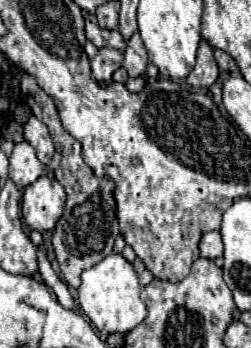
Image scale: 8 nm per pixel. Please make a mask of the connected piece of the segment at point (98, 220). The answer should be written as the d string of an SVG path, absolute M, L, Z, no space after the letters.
M30 74L22 76L20 92L22 92L26 104L30 106L30 110L34 112L34 116L48 126L56 150L62 152L60 170L56 170L54 174L56 174L56 180L66 188L68 200L64 206L64 214L54 228L52 246L54 246L54 254L56 254L56 260L60 264L60 270L64 274L66 284L72 288L78 288L82 270L98 264L104 256L108 256L112 252L116 236L120 234L118 232L118 218L116 218L116 200L114 200L116 184L114 184L114 180L106 180L106 176L94 176L92 168L88 168L84 164L82 146L78 144L78 140L74 140L62 128L60 118L58 118L56 108L54 108L54 102L38 86L34 76L30 76Z

